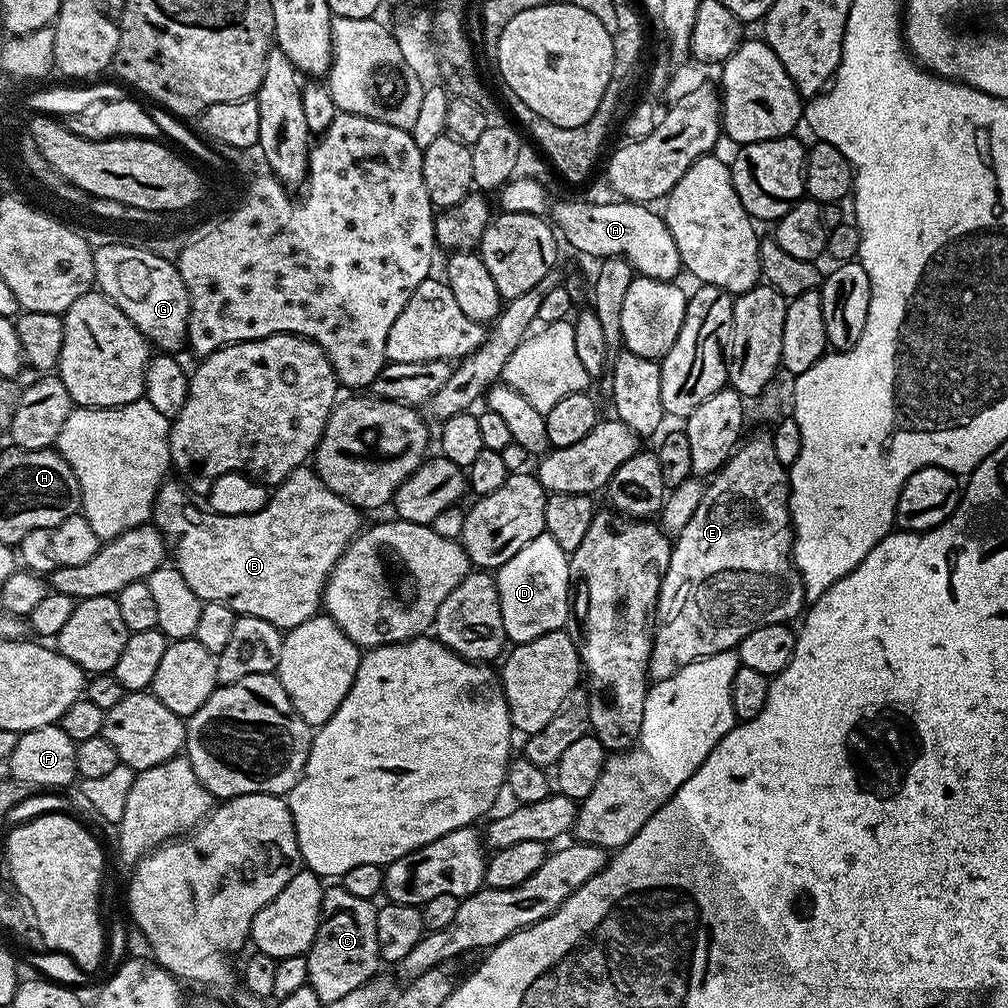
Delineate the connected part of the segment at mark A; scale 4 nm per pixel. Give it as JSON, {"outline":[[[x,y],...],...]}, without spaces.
{"outline":[[[560,200],[552,208],[551,223],[555,231],[576,252],[585,252],[588,256],[603,258],[606,256],[623,256],[630,262],[633,273],[642,275],[652,282],[665,282],[672,280],[676,275],[681,275],[682,265],[678,246],[674,246],[674,238],[666,226],[663,215],[659,211],[651,212],[648,204],[635,202],[615,202],[616,204],[591,204],[588,200]]]}

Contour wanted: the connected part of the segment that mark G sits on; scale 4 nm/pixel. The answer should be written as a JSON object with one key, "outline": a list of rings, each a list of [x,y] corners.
{"outline":[[[113,242],[95,249],[92,254],[94,270],[96,271],[95,287],[103,292],[109,300],[142,330],[142,334],[148,340],[153,349],[159,350],[164,354],[179,353],[179,348],[185,347],[188,339],[188,291],[186,282],[182,282],[179,267],[173,261],[162,258],[142,246],[136,248],[132,244],[119,244]]]}

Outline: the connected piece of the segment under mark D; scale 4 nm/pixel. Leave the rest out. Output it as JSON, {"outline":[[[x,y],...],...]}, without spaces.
{"outline":[[[541,532],[538,538],[534,538],[530,542],[526,542],[526,546],[522,546],[522,550],[518,550],[518,554],[514,554],[514,558],[510,558],[510,562],[506,562],[498,569],[495,569],[496,585],[498,586],[498,602],[502,606],[502,626],[504,627],[504,635],[513,645],[525,644],[534,638],[542,638],[542,634],[550,634],[551,632],[561,631],[565,627],[564,623],[568,620],[568,608],[570,612],[570,596],[568,600],[568,583],[573,583],[574,574],[568,569],[569,553],[562,550],[562,546],[558,546],[558,542],[554,542],[554,538],[550,538],[548,532]]]}

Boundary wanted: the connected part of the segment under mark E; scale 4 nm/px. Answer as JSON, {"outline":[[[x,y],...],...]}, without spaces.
{"outline":[[[771,435],[752,436],[747,440],[748,437],[737,447],[724,467],[707,481],[702,494],[702,502],[698,502],[698,510],[694,510],[694,518],[690,518],[690,522],[686,522],[684,529],[675,537],[668,569],[662,580],[656,603],[656,636],[652,640],[652,653],[648,663],[648,675],[653,681],[669,680],[675,672],[682,670],[682,666],[690,666],[690,662],[695,660],[701,660],[719,652],[733,651],[742,642],[742,638],[750,634],[750,630],[758,630],[758,626],[788,624],[796,615],[797,619],[805,611],[804,581],[792,562],[794,533],[792,515],[788,509],[789,469],[782,462],[778,462],[778,454],[774,454],[774,442]]]}

